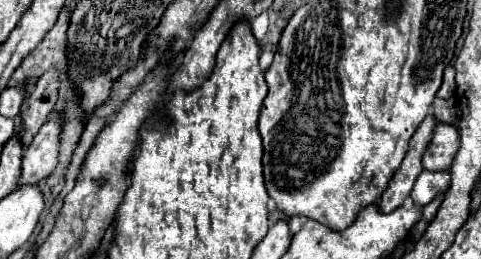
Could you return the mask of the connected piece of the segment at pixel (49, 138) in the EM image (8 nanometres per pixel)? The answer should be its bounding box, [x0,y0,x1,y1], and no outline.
[18,116,62,188]

